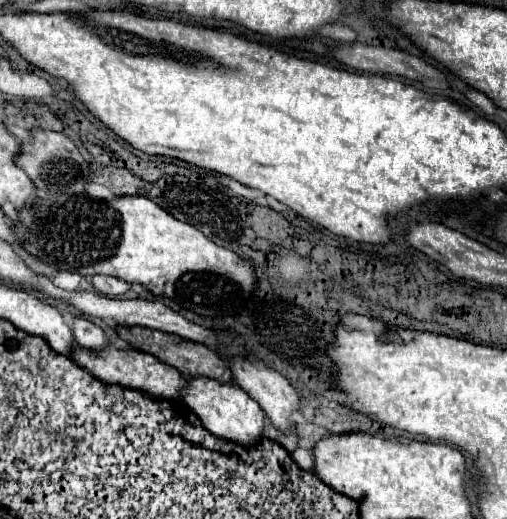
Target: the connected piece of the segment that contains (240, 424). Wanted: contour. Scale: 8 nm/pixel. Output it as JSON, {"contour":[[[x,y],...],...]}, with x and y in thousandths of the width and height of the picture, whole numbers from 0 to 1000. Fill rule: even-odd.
{"contour":[[[377,728],[361,759],[365,759],[361,771],[369,775],[369,782],[396,805],[400,821],[416,829],[416,836],[456,852],[464,848],[467,855],[479,855],[479,859],[503,859],[519,844],[523,794],[467,740],[436,740],[408,728]]]}

